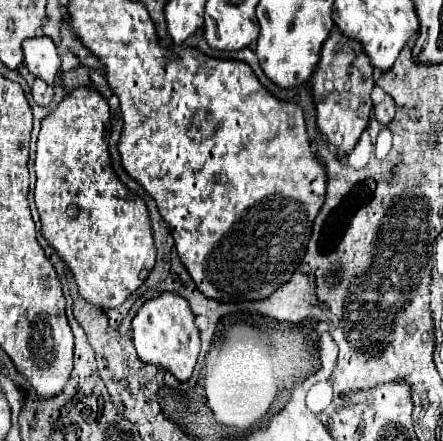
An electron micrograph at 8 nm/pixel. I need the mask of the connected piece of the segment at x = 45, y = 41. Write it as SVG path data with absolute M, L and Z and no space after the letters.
M31 38L23 42L23 54L25 54L25 66L27 70L45 80L49 86L55 84L57 72L61 70L61 58L57 54L57 48L51 38Z

